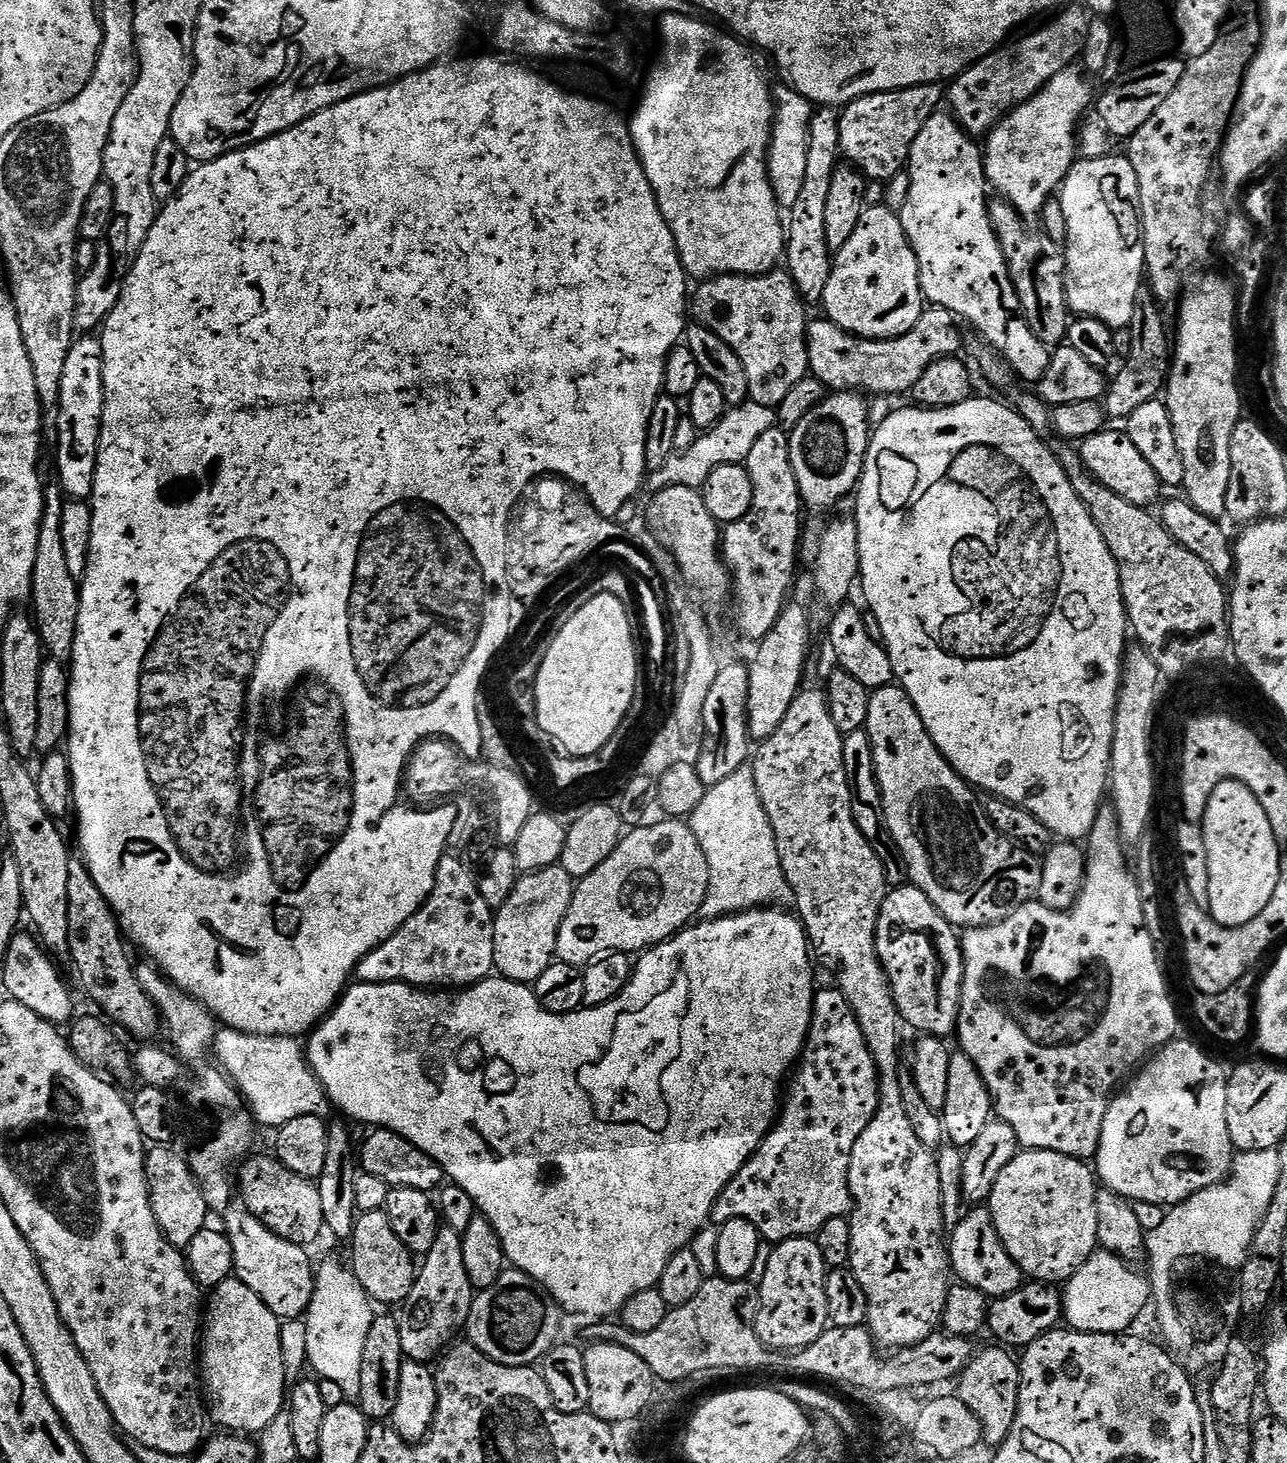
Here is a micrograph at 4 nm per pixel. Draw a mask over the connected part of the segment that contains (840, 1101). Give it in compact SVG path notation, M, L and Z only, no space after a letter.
M835 986L824 988L821 992L819 989L812 997L812 1024L808 1027L808 1042L804 1049L804 1055L798 1061L795 1075L792 1090L789 1094L787 1091L786 1101L783 1103L782 1111L779 1113L772 1131L765 1136L760 1143L760 1149L745 1162L742 1170L738 1170L738 1174L728 1183L726 1190L722 1190L722 1194L716 1199L716 1205L712 1208L711 1223L713 1225L721 1226L730 1222L731 1219L745 1219L746 1222L752 1223L757 1228L761 1237L767 1243L773 1246L784 1240L815 1237L816 1231L822 1226L826 1226L826 1222L830 1222L830 1218L848 1216L851 1213L853 1209L852 1195L850 1194L850 1182L848 1181L850 1178L850 1154L854 1150L854 1142L858 1142L858 1138L862 1138L862 1130L866 1130L866 1126L870 1126L870 1118L874 1118L874 1114L878 1110L880 1075L876 1069L876 1063L866 1046L866 1038L862 1038L862 1026L858 1026L858 1018L854 1018L846 998L840 993L840 989Z

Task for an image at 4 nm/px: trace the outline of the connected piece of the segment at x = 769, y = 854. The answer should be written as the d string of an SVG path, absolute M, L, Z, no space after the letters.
M737 767L730 778L711 785L693 810L690 823L710 866L710 886L702 909L707 919L734 916L752 908L784 906L793 899L778 858L776 835L762 806L751 767Z

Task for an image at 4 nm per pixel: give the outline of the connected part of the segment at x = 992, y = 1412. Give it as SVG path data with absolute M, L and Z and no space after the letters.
M991 1346L985 1352L977 1351L972 1361L958 1377L958 1395L978 1418L984 1431L982 1440L986 1445L998 1446L1010 1433L1014 1426L1014 1418L1018 1414L1018 1398L1020 1397L1020 1366L1003 1347Z

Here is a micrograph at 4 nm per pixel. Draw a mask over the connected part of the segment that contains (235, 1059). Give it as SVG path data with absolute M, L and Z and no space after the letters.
M221 1027L216 1033L213 1053L261 1127L279 1129L295 1118L333 1117L334 1105L309 1066L303 1045L295 1037L250 1035Z

